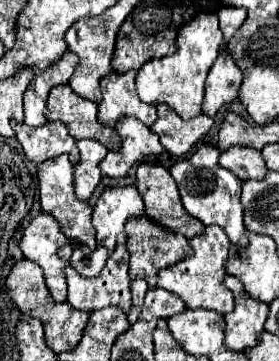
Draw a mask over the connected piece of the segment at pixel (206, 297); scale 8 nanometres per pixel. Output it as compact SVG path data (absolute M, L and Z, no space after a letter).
M211 225L205 229L203 235L195 237L189 241L193 247L193 253L179 261L179 265L173 265L167 271L159 271L159 281L157 285L179 295L187 309L211 309L217 311L221 315L233 311L233 293L225 287L225 261L229 259L229 241L227 235L223 233L223 229L219 229L217 225Z

